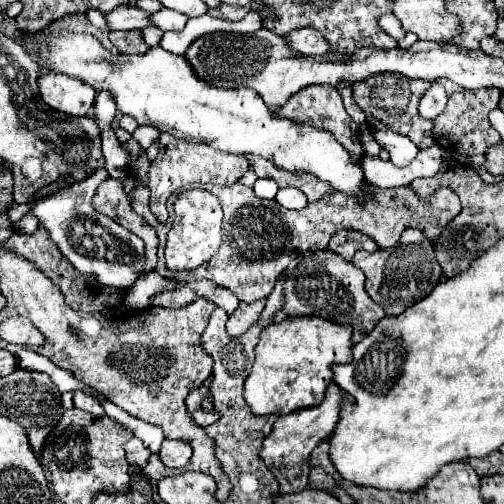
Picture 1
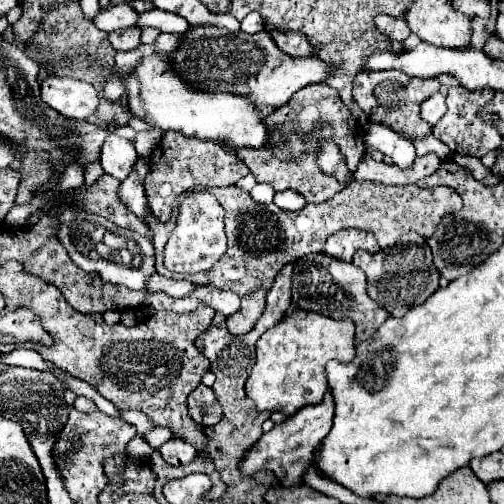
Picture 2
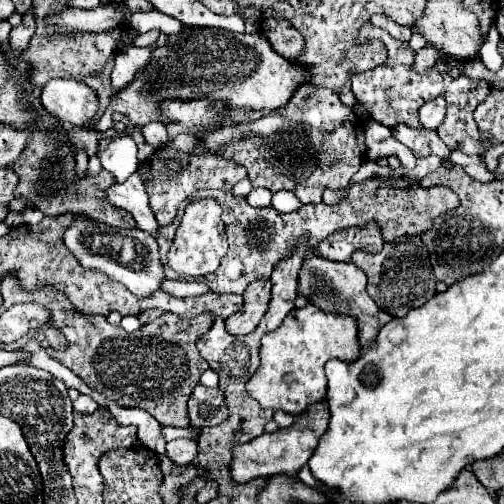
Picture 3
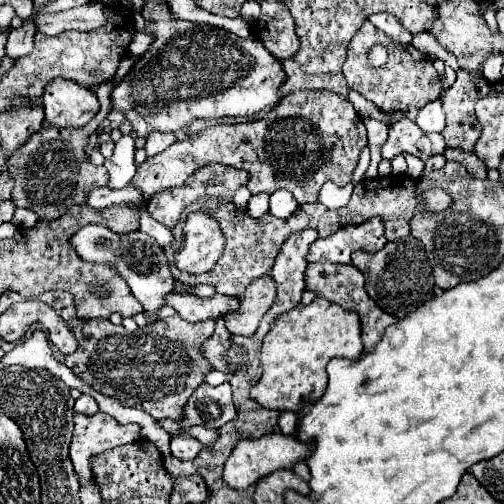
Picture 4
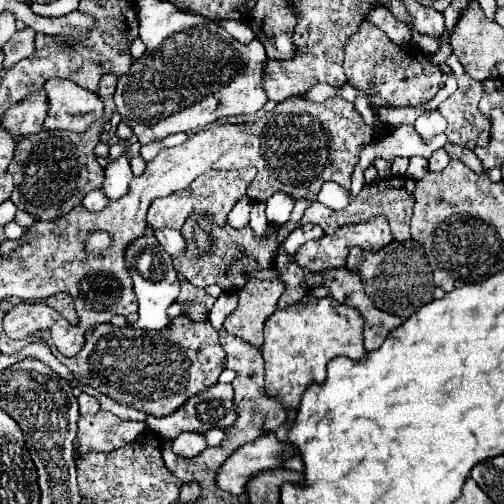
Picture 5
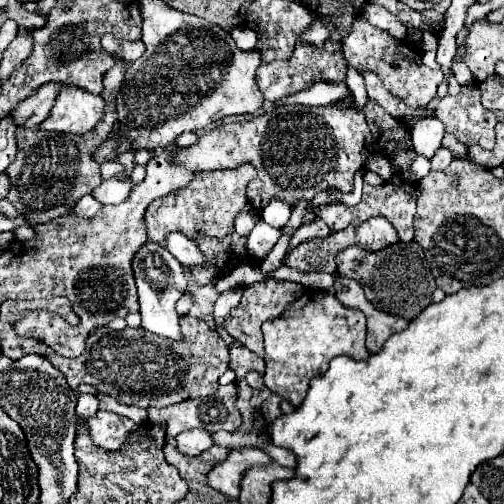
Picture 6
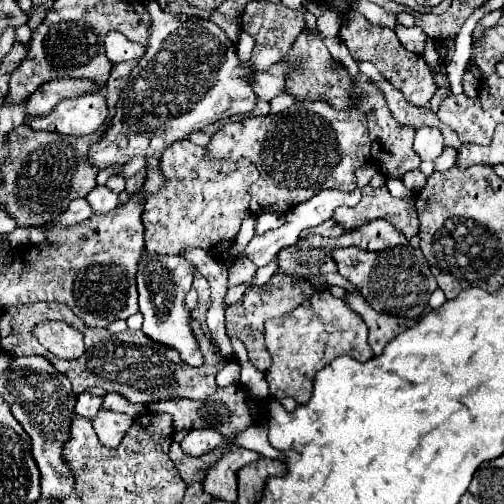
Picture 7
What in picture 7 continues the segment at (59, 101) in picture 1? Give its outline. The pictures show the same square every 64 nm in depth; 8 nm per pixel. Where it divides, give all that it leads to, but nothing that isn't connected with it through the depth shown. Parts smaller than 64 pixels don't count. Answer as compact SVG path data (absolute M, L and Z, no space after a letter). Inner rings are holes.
M102 92L62 100L48 116L30 118L32 130L46 130L70 136L86 136L108 120L110 112Z

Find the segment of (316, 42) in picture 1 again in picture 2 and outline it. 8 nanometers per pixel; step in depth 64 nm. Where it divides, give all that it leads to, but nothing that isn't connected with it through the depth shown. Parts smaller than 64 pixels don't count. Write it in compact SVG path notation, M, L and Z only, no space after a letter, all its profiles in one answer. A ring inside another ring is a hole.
M270 30L272 40L276 42L276 46L288 54L288 56L310 56L312 54L312 46L308 44L308 38L302 32L278 32L278 30Z

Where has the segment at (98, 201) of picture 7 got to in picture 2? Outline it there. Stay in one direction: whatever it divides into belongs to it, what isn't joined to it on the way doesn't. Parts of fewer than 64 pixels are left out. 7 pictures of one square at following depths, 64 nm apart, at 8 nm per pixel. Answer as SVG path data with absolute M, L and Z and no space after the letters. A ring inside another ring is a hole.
M108 134L102 152L100 152L100 164L104 172L112 174L118 180L126 180L126 176L132 172L134 164L138 160L136 148L130 140L122 140L116 134Z

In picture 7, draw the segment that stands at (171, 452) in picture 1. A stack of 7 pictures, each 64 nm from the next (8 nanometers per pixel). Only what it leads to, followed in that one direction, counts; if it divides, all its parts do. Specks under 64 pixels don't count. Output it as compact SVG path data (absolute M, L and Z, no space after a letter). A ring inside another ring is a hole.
M202 428L202 430L192 430L182 442L180 448L188 456L202 456L206 452L212 452L216 448L224 446L224 436L212 428Z

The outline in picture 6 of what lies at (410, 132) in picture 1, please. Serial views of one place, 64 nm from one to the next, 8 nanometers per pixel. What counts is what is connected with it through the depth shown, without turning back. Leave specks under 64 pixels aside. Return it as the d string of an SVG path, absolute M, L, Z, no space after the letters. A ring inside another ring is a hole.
M356 16L352 32L344 34L342 48L344 48L344 58L346 58L346 62L350 66L354 66L360 72L364 68L376 72L382 78L384 86L392 94L402 98L404 104L408 104L412 108L426 106L436 96L436 88L438 88L438 84L444 78L444 74L440 70L432 70L432 68L422 64L422 54L420 54L418 48L408 46L402 40L396 40L386 30L370 26L366 22L366 18L362 18L362 16Z

